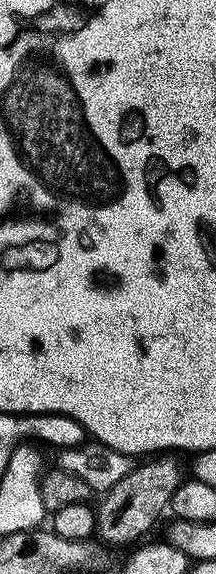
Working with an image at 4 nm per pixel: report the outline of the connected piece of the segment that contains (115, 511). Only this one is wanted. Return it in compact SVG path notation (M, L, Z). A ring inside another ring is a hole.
M161 455L149 459L146 465L138 464L123 479L123 483L115 483L110 493L100 498L101 507L96 510L97 530L109 545L131 545L140 542L160 521L165 512L170 512L174 495L180 491L183 484L181 465L172 461L172 456Z

